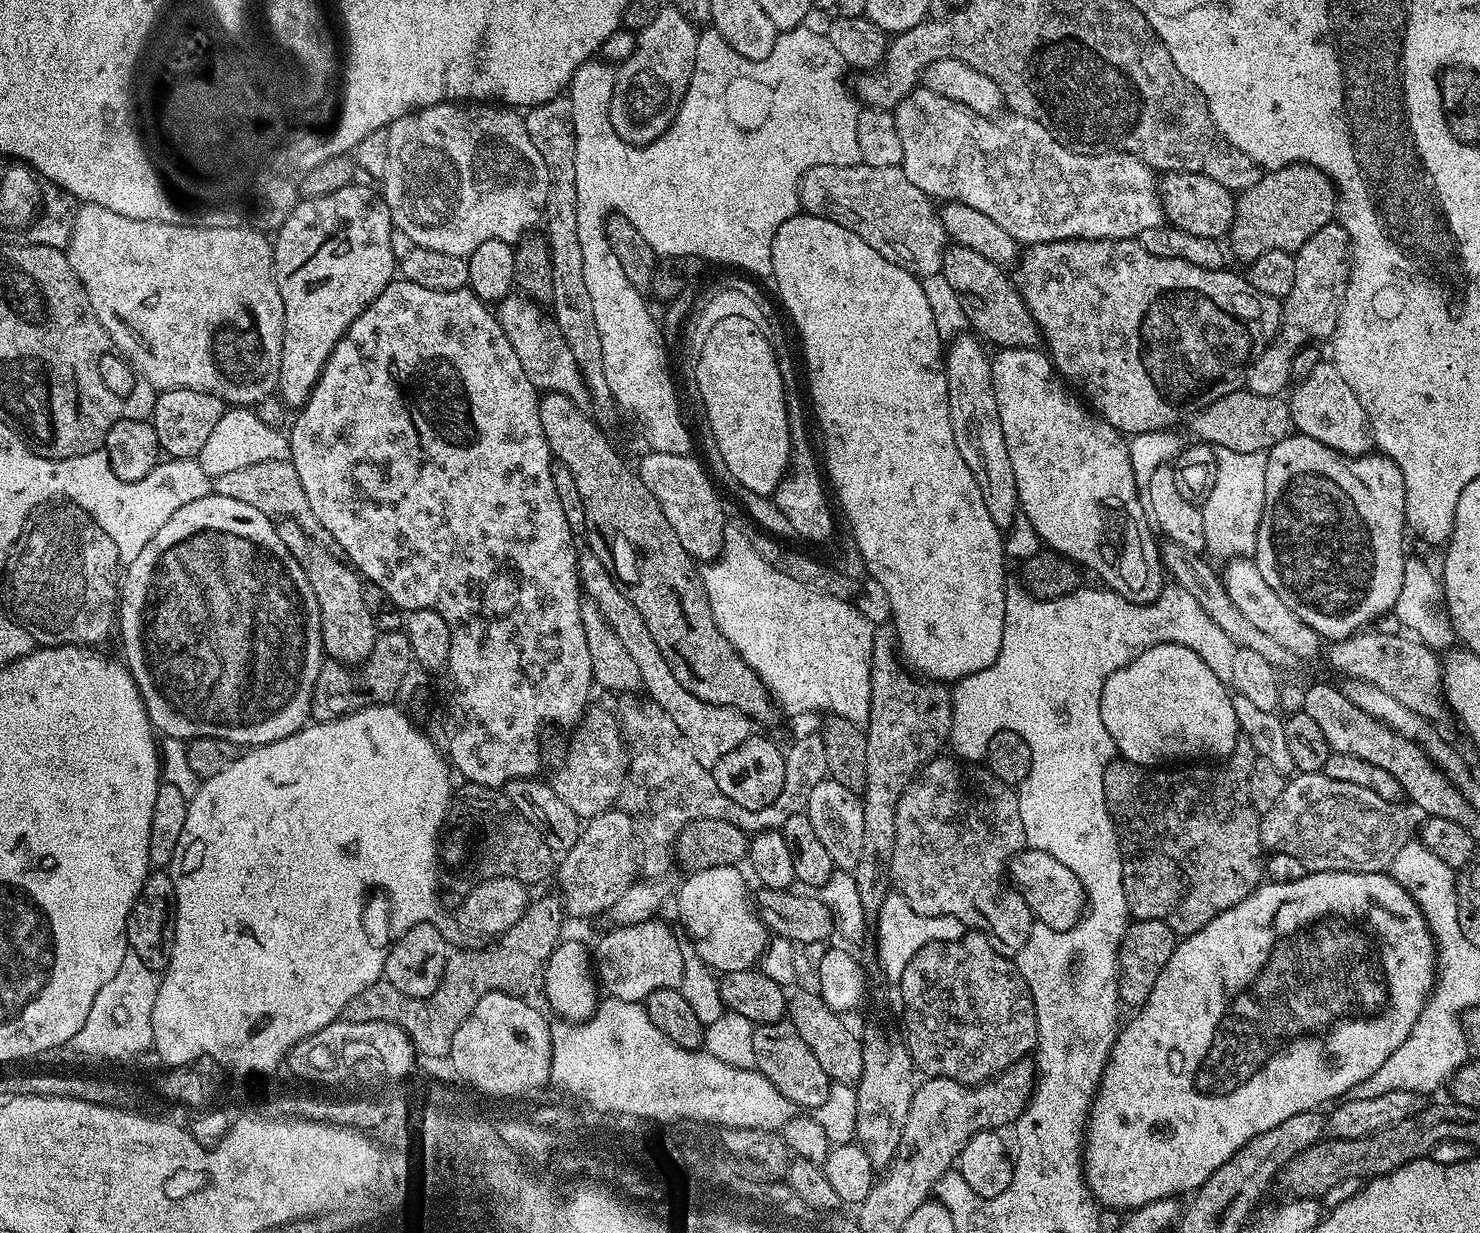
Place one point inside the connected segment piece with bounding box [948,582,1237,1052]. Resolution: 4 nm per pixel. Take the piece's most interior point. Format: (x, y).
(1045, 685)

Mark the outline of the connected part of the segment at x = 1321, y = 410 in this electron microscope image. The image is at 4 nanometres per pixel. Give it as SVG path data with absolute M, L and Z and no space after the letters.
M1320 363L1295 386L1297 388L1291 389L1292 396L1287 397L1287 402L1293 429L1299 435L1314 438L1314 442L1322 442L1322 446L1347 456L1367 456L1373 451L1372 428L1366 410L1362 402L1358 402L1358 394L1346 386L1346 378L1338 374L1335 364Z

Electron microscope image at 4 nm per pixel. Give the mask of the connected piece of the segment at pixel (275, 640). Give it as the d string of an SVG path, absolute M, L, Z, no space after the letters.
M215 494L200 497L182 506L143 546L141 553L126 564L124 570L118 588L118 636L120 632L120 644L124 647L122 660L144 700L148 721L161 737L169 736L187 742L209 736L237 746L255 746L278 742L309 723L312 694L322 663L320 618L316 611L314 590L294 554L286 550L286 542L278 538L273 517L235 498L222 498Z

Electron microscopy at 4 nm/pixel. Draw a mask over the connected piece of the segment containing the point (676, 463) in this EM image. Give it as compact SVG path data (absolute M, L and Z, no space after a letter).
M645 451L640 460L638 475L640 480L654 494L666 522L674 526L678 542L697 562L711 562L724 551L724 504L716 497L716 488L710 477L704 473L705 465L694 458L684 458L677 454Z

